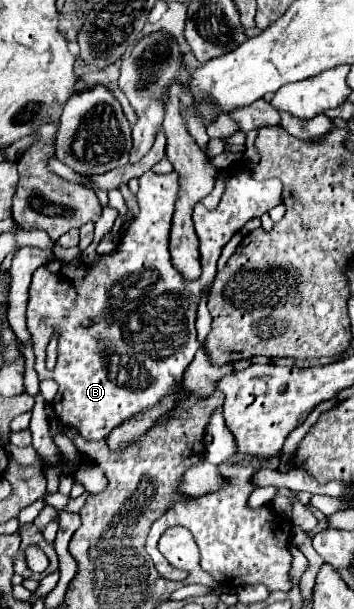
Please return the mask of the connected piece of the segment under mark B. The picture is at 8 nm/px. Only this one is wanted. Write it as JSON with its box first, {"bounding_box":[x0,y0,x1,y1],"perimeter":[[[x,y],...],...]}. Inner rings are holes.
{"bounding_box":[26,168,283,440],"perimeter":[[[229,168],[221,176],[225,182],[225,192],[221,196],[219,206],[207,210],[201,202],[197,202],[193,208],[193,224],[199,238],[203,266],[203,274],[199,280],[189,282],[181,274],[177,274],[169,256],[169,230],[175,200],[179,194],[179,174],[175,170],[163,176],[145,172],[139,178],[139,214],[135,216],[133,224],[123,232],[117,250],[113,250],[107,256],[99,256],[93,264],[81,262],[79,266],[69,266],[61,260],[51,260],[33,272],[26,322],[35,340],[35,370],[39,378],[53,378],[59,384],[59,392],[53,402],[55,414],[65,426],[73,426],[85,440],[107,438],[113,428],[121,426],[123,422],[141,414],[143,410],[157,406],[165,396],[169,396],[171,388],[183,388],[185,370],[193,362],[199,344],[195,330],[197,306],[205,290],[209,290],[215,280],[215,266],[223,246],[231,240],[235,232],[243,228],[247,220],[255,216],[259,218],[263,212],[269,212],[281,202],[283,186],[277,178],[259,182],[245,168]],[[113,300],[123,300],[123,306],[113,308]],[[55,330],[61,332],[59,366],[55,366],[55,370],[50,372],[45,365],[46,347]]]}

